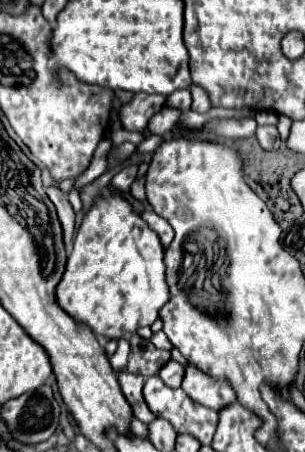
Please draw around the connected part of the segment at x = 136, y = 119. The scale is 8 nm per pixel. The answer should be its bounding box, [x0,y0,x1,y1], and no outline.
[118,93,166,131]

